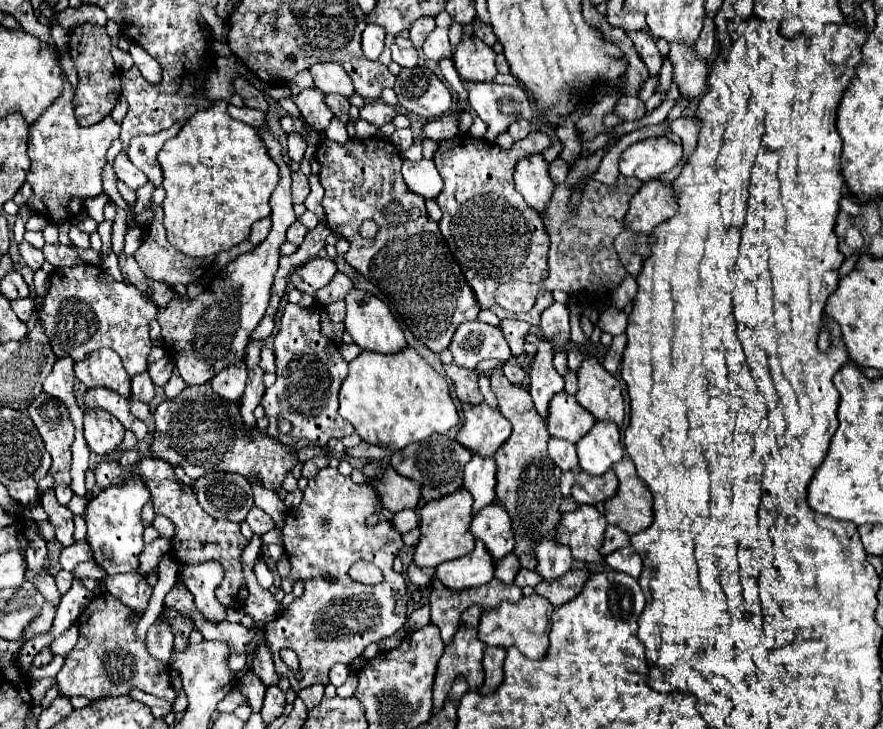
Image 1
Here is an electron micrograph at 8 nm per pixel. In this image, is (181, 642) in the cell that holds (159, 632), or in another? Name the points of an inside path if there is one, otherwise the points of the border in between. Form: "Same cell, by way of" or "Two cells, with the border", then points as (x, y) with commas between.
Two cells, with the border (163, 614), (162, 619), (170, 624), (170, 627), (174, 632), (175, 650)

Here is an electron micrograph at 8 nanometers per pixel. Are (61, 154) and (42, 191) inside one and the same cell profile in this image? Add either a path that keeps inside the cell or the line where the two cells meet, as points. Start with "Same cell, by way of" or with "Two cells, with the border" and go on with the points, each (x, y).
Same cell, by way of (55, 175)

